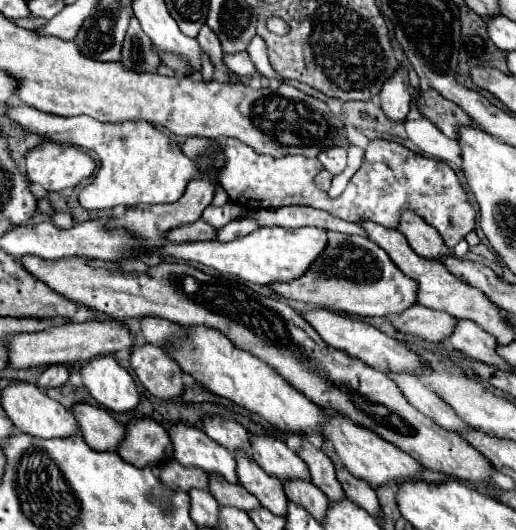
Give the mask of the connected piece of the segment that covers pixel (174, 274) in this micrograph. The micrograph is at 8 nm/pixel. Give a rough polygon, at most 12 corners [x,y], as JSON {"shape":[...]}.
{"shape":[[18,261],[114,319],[206,325],[452,479],[492,465],[292,307],[186,263]]}

